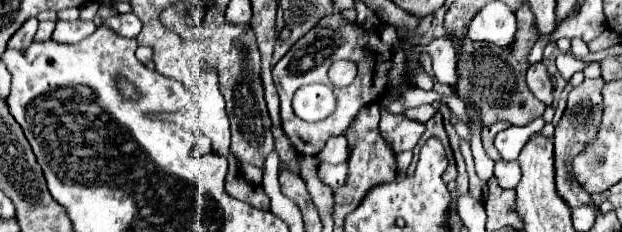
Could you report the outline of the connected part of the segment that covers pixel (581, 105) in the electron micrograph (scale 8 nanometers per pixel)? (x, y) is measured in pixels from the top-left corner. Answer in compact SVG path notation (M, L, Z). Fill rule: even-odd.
M583 80L579 86L575 86L569 94L567 100L567 110L561 118L561 122L555 126L555 136L553 136L553 146L555 146L555 180L557 180L557 194L567 202L571 210L589 204L589 194L577 184L571 172L571 162L575 154L579 154L589 140L597 136L597 128L601 124L601 88L603 80Z

